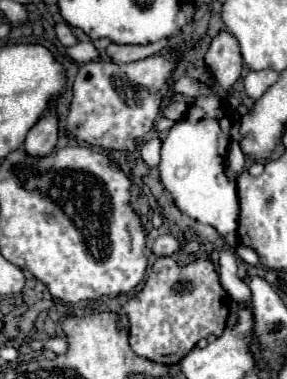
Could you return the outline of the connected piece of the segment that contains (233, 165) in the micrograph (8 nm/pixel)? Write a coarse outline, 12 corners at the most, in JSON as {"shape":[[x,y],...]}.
{"shape":[[229,143],[227,175],[235,179],[245,167],[239,143]]}

